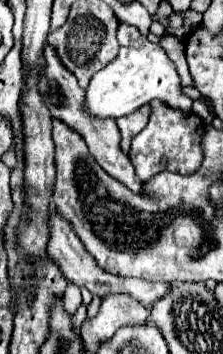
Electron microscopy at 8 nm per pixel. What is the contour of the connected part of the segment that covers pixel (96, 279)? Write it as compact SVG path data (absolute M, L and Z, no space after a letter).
M55 210L51 212L51 240L49 240L49 258L53 262L57 262L57 266L61 268L63 276L77 284L77 286L85 286L93 296L99 296L101 300L109 294L129 294L133 296L137 302L141 302L143 306L147 308L153 308L153 302L161 300L165 294L169 294L169 284L165 282L145 282L145 280L139 280L139 278L121 278L121 276L113 276L113 274L107 274L105 270L101 270L97 266L97 262L87 254L85 246L81 244L81 240L73 234L71 226L67 220L63 220Z

